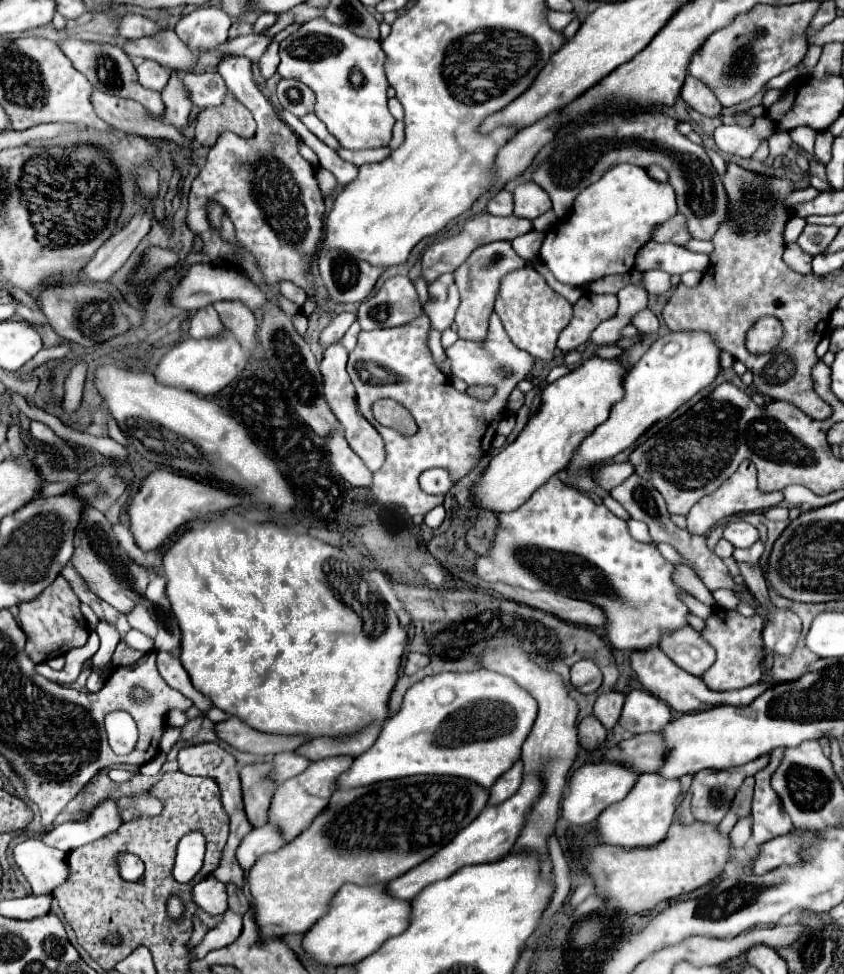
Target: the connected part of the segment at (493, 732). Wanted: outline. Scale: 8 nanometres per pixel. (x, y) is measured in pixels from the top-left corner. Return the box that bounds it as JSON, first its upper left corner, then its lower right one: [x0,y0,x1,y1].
[337,671,537,789]

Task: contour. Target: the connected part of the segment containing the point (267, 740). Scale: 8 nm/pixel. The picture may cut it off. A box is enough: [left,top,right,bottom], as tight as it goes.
[213,717,307,755]

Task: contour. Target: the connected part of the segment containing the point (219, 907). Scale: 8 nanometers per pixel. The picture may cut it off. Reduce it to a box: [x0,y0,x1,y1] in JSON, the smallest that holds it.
[191,875,227,915]

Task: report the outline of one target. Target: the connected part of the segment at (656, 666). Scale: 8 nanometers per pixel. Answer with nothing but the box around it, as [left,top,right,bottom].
[631,649,773,713]

